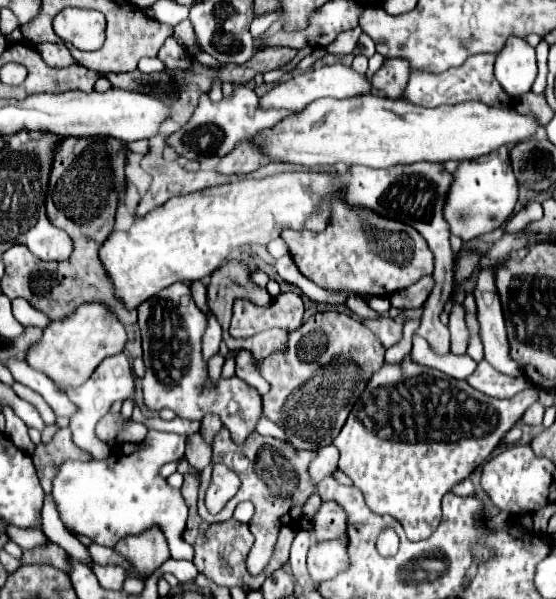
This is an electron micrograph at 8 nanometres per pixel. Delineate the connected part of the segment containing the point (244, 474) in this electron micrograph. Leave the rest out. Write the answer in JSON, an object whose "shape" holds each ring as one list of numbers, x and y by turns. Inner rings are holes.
{"shape":[[223,427,219,431,219,435,215,437,213,443,213,463,221,463,227,459,229,469,233,469,239,479,241,479,241,489,237,491,237,495,223,507,221,513,211,515,203,503,205,497,205,489,209,485,211,479,211,467,205,467,201,471,201,485,199,485,199,515,205,521,223,521,223,519,231,519,233,509,239,501,251,501,255,505,255,515,249,521,249,529,255,538,255,542,251,548,251,553,247,557,247,569,251,575,259,575,263,571,263,567,269,563,271,555,273,555,273,547,277,543,277,535,279,529,283,525,291,525,291,523,283,523,283,519,287,515,291,515,293,509,301,509,305,505,305,501,311,497,311,493,315,493,313,483,309,483,307,477,307,469,309,463,317,457,315,451,297,451,295,447,291,447,291,443,275,439,275,437,263,437,253,433,247,443,243,443,243,447,235,447,231,443,231,435,229,431],[305,471,305,473,301,473]]}

